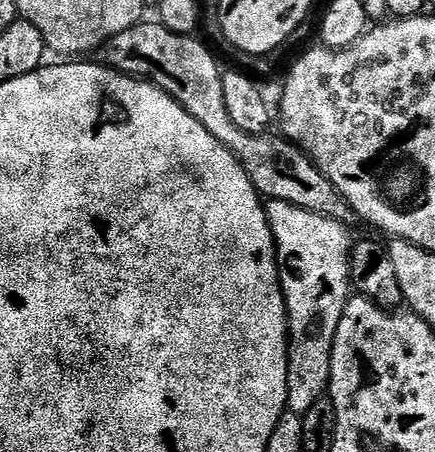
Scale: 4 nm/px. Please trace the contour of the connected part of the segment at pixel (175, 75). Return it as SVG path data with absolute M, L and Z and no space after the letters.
M143 20L102 43L93 51L93 61L120 74L153 82L168 96L176 99L193 118L204 124L204 128L208 128L208 132L212 132L212 136L216 136L220 144L237 156L259 195L271 201L292 203L293 206L335 219L347 226L353 225L353 221L357 221L357 214L297 145L280 136L274 138L268 132L250 135L234 127L224 108L222 70L213 52L198 36L177 34L163 26L161 21L153 21Z

